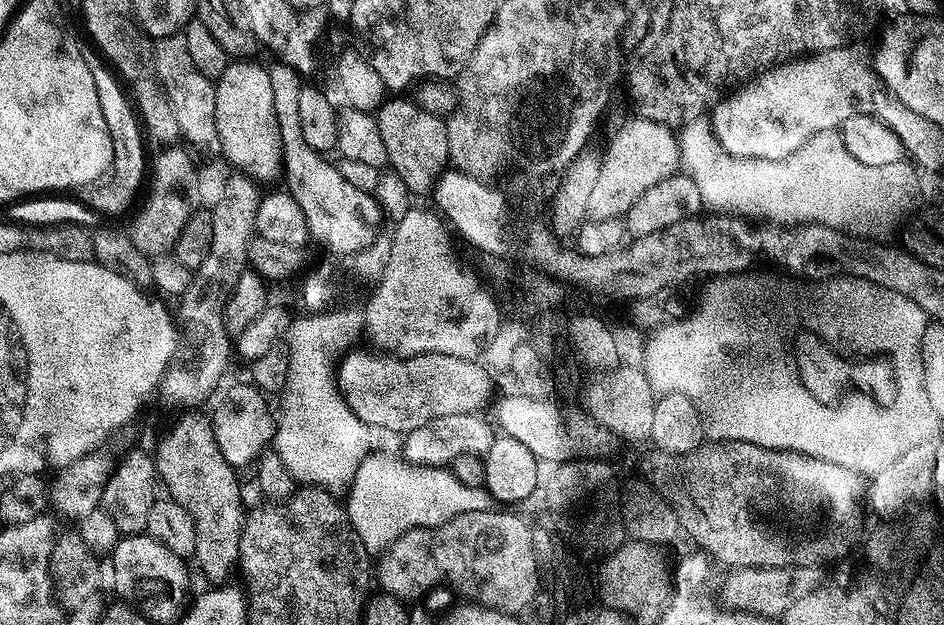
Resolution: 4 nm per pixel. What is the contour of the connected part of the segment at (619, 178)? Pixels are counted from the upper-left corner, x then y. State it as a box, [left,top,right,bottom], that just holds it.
[588,118,681,221]

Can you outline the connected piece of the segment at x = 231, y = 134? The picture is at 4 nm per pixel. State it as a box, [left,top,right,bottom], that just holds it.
[215,58,284,182]

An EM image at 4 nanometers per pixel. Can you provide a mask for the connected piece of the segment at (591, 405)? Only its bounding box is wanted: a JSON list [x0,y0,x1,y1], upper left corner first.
[582,366,658,440]

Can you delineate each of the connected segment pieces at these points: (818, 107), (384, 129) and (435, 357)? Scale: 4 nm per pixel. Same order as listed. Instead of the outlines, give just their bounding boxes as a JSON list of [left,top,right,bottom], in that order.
[[716,47,882,158],[374,99,450,197],[335,350,494,434]]

